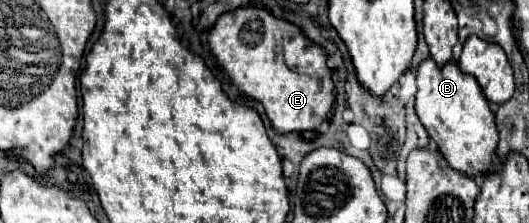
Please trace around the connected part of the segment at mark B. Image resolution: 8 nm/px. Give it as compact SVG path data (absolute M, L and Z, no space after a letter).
M428 57L416 69L416 83L416 113L446 161L454 169L472 177L486 173L492 165L492 153L498 145L498 131L490 103L480 93L482 89L474 81L474 77L462 73L462 69L458 69L458 63L454 61L438 67L438 63Z

